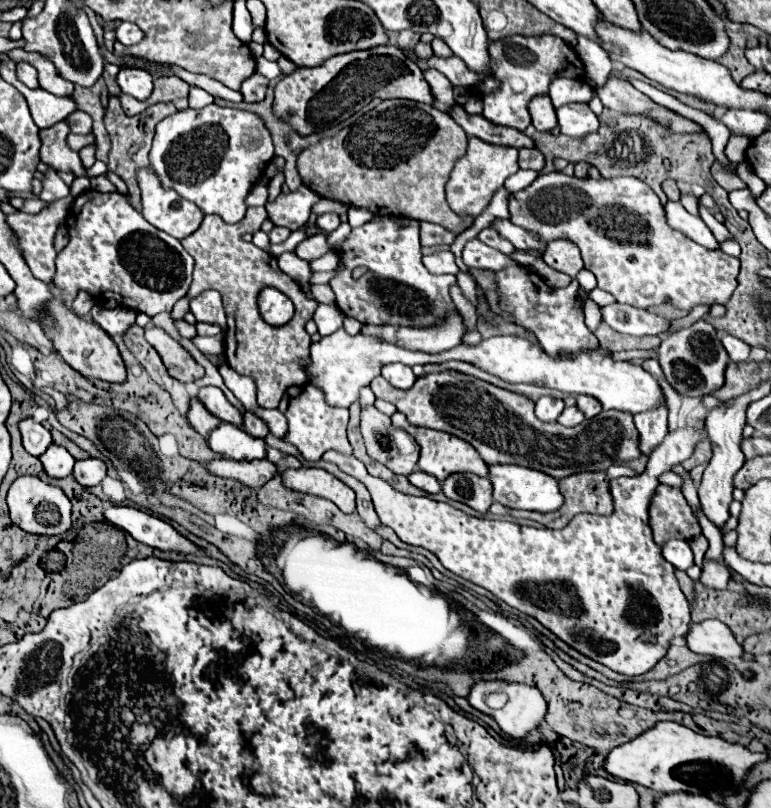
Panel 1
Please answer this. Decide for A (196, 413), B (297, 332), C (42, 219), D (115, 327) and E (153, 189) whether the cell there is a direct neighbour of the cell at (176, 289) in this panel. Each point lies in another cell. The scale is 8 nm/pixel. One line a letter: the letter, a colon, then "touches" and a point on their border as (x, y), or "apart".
A: apart
B: touches (193, 264)
C: touches (55, 268)
D: touches (128, 308)
E: touches (157, 228)

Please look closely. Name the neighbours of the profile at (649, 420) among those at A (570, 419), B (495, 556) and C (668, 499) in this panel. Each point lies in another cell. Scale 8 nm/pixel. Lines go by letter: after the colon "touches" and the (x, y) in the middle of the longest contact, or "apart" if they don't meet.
A: apart
B: touches (658, 443)
C: apart

